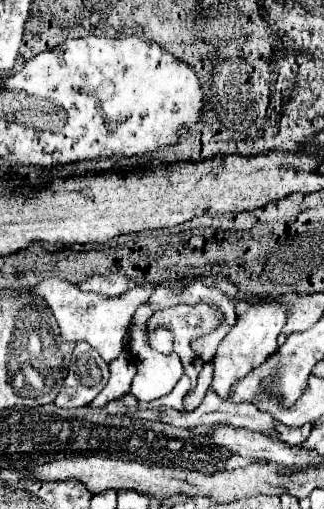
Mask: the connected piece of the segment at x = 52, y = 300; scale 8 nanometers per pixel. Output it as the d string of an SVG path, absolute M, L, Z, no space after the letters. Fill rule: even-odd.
M45 279L39 285L35 285L31 289L31 293L41 297L43 303L53 311L53 315L61 327L63 341L87 341L89 345L93 345L93 349L99 351L103 361L110 365L123 351L123 337L127 333L133 313L137 311L139 305L147 303L153 289L155 289L155 285L145 283L145 285L129 289L121 297L107 299L107 297L99 297L97 293L83 293L77 285L63 281L63 279Z

